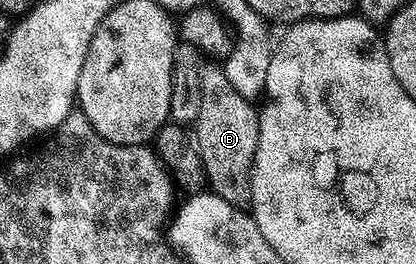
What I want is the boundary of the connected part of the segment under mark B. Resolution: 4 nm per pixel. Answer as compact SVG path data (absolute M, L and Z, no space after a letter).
M209 62L201 68L201 98L195 121L195 139L199 158L203 158L207 188L223 198L223 202L231 202L231 206L242 210L248 209L253 202L253 159L259 146L260 121L254 101L243 98L243 94L227 82L224 67Z

